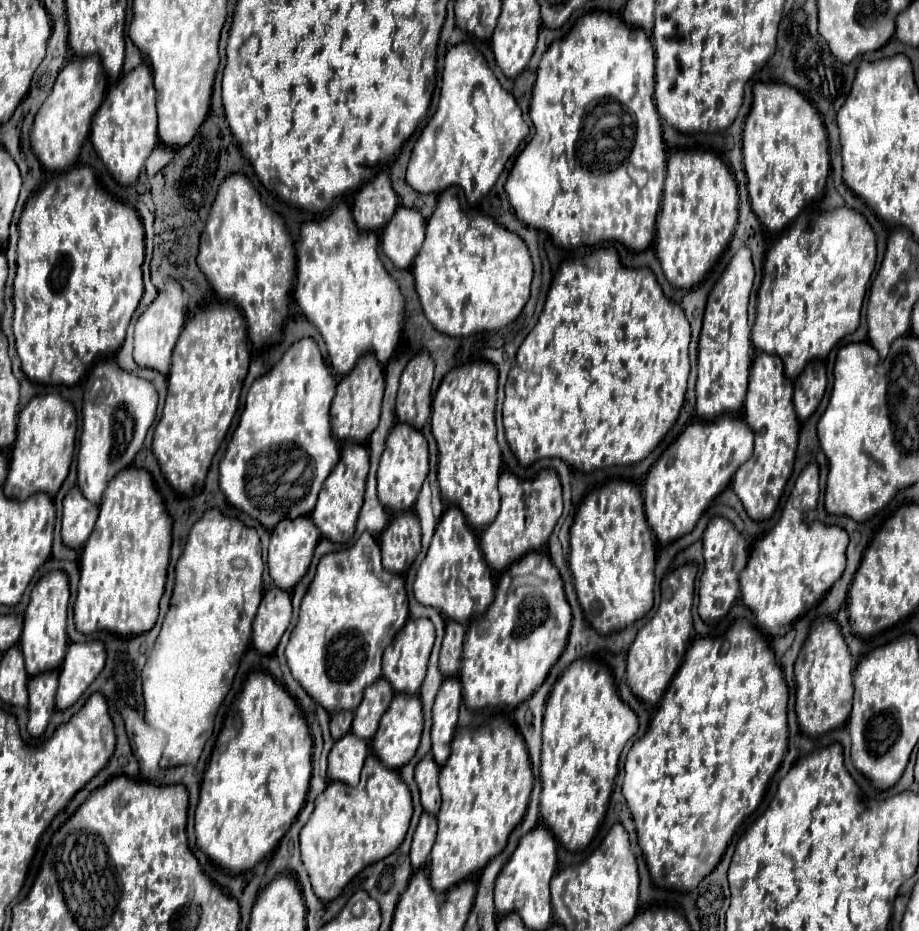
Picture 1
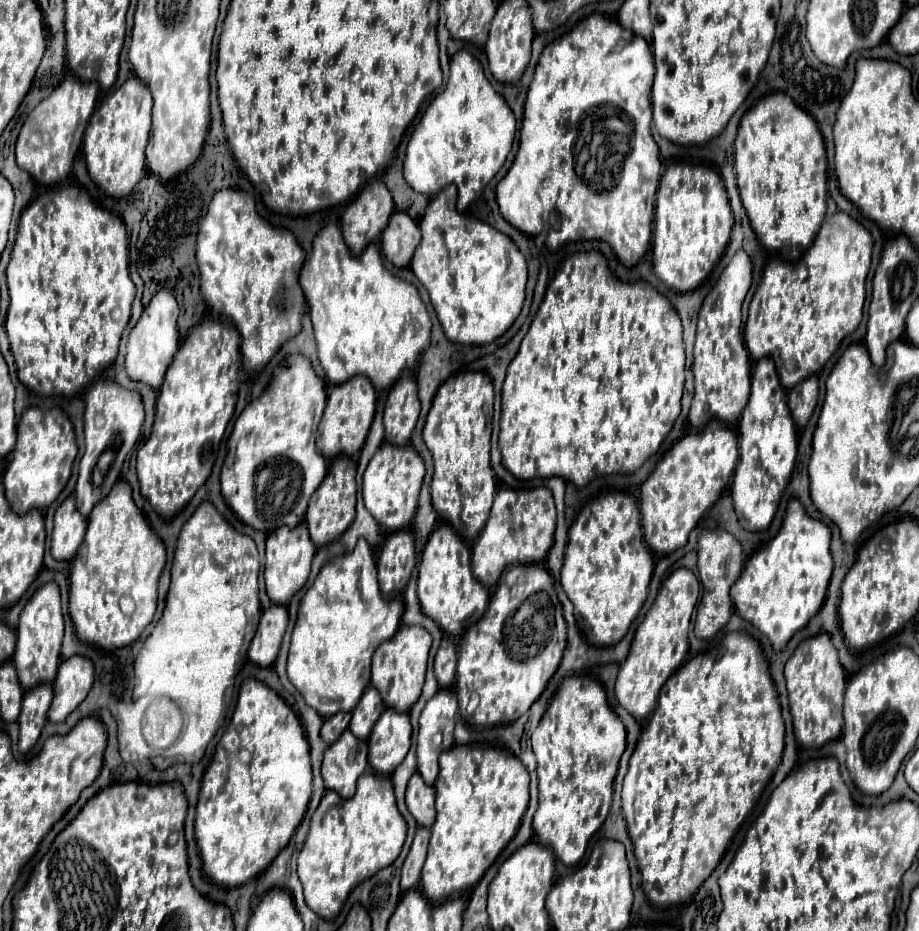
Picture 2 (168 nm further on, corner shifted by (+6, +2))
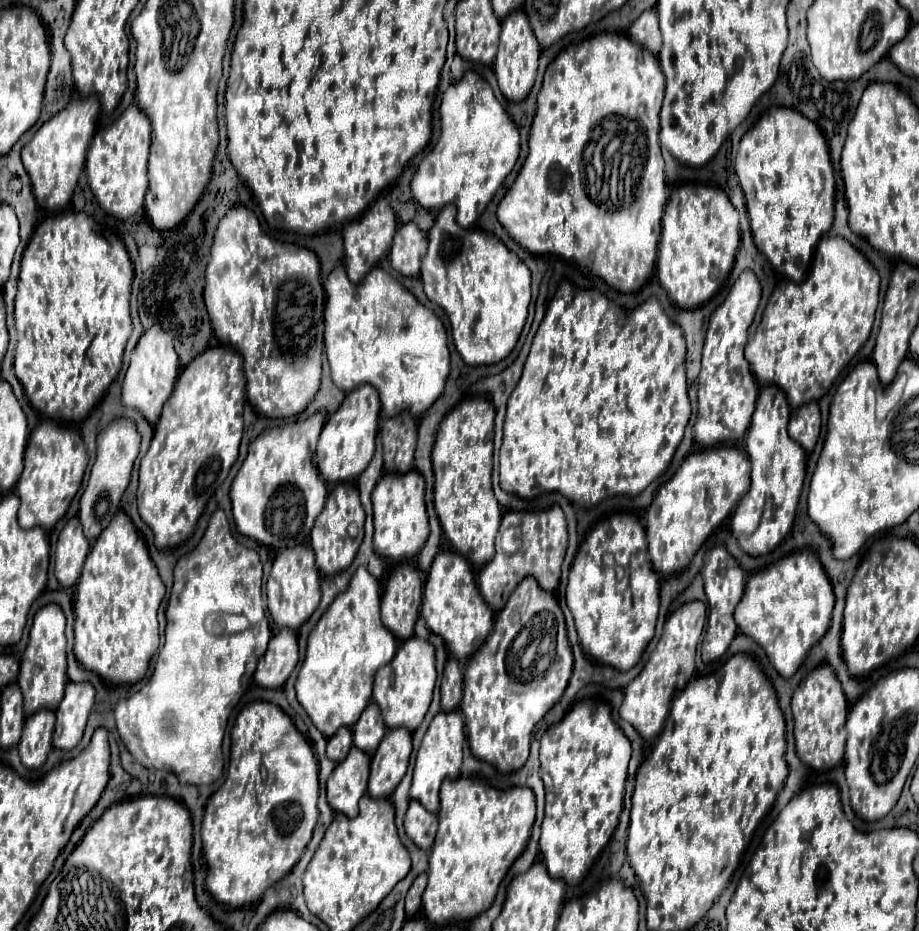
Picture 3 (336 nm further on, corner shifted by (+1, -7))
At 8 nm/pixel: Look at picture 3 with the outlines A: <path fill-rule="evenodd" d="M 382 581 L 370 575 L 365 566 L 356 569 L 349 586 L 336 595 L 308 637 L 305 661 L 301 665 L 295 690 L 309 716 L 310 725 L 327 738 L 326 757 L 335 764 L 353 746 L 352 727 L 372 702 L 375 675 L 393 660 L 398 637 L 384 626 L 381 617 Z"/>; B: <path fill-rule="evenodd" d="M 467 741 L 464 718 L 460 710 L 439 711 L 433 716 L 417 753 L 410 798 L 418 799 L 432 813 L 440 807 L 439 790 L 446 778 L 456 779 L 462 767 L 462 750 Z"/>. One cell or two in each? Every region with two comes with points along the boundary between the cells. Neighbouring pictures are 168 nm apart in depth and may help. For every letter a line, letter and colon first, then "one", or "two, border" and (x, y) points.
A: two, border (351, 728), (343, 726), (327, 738)
B: one

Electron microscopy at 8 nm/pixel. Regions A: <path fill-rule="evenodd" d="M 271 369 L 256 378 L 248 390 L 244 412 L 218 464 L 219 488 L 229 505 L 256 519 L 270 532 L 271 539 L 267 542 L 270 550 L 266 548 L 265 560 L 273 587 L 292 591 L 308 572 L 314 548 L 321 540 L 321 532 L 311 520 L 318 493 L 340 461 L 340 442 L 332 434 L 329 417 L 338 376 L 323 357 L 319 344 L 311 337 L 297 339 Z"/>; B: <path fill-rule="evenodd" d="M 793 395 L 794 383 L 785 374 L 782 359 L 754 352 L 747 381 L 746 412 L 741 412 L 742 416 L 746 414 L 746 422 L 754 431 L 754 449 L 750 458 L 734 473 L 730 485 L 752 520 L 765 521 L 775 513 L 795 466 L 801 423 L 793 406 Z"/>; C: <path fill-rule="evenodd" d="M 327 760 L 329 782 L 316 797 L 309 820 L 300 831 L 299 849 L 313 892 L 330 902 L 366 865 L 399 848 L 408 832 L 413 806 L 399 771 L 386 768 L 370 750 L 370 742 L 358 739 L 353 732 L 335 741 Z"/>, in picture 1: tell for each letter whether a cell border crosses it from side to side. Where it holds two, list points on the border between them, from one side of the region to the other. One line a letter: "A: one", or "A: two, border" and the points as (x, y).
A: two, border (310, 515), (283, 517), (270, 532)
B: one
C: two, border (370, 750), (363, 761), (360, 778), (354, 786), (340, 780), (329, 781)

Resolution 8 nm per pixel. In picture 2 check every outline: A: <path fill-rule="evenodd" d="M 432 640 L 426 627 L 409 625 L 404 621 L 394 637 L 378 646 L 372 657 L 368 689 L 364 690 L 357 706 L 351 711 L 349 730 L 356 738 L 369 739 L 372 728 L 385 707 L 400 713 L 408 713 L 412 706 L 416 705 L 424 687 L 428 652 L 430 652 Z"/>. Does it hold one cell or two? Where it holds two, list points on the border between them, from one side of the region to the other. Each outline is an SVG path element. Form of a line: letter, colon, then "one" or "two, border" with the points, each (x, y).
A: two, border (369, 685), (379, 693), (385, 706)

